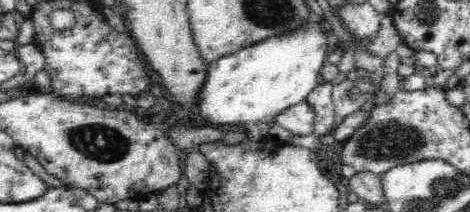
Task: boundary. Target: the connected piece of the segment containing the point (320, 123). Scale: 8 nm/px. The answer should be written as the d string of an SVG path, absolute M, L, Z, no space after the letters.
M330 82L321 83L306 97L306 102L314 109L314 135L330 135L338 126L335 121L334 102L331 98L333 85Z

